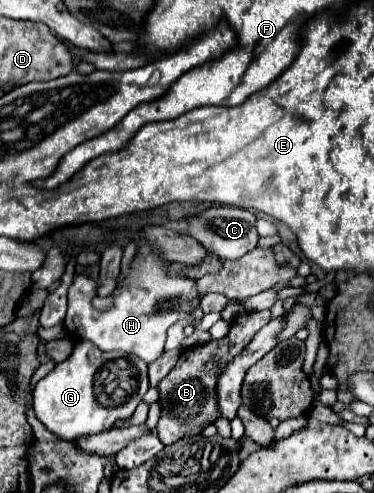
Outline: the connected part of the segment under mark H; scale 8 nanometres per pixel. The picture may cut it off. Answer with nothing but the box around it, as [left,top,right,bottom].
[64,248,200,364]

